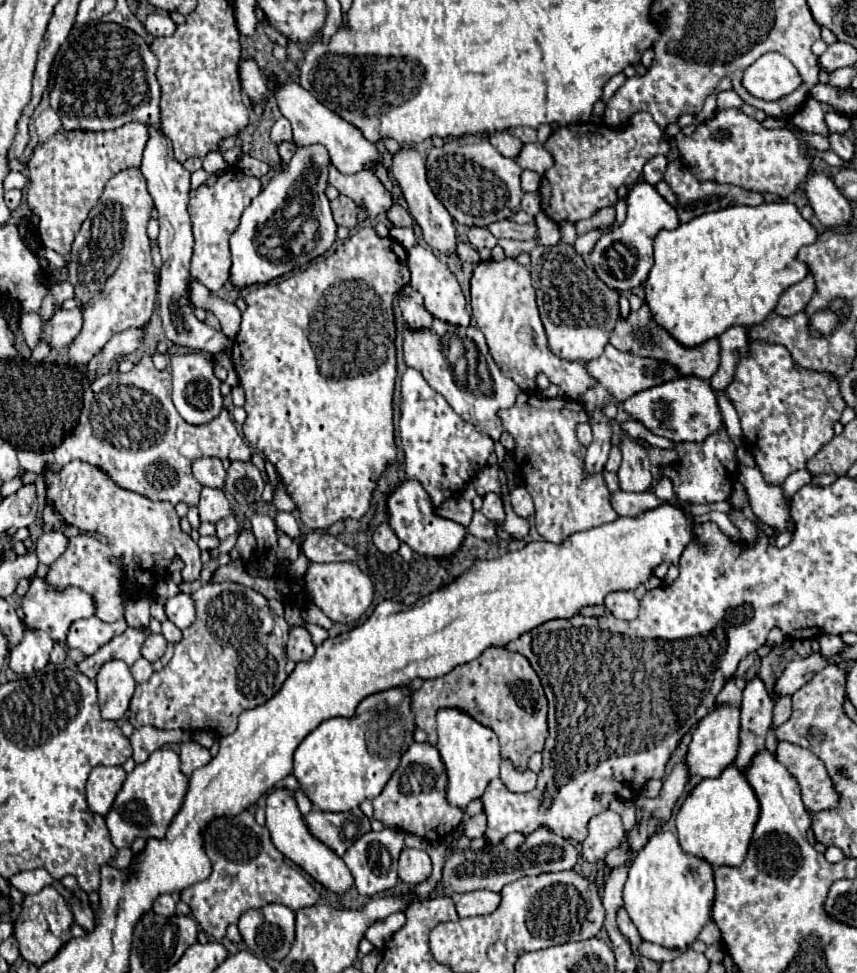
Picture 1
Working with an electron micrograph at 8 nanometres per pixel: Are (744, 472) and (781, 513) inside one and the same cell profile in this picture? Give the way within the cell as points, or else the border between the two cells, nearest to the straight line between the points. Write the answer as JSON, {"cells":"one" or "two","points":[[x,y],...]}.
{"cells":"one","points":[[777,511]]}

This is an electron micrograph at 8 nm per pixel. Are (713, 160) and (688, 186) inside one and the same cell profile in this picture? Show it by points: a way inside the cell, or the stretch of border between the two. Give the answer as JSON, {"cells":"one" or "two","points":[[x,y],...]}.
{"cells":"two","points":[[681,162],[699,182],[711,181],[717,182],[717,184],[740,186],[753,192],[762,193]]}

